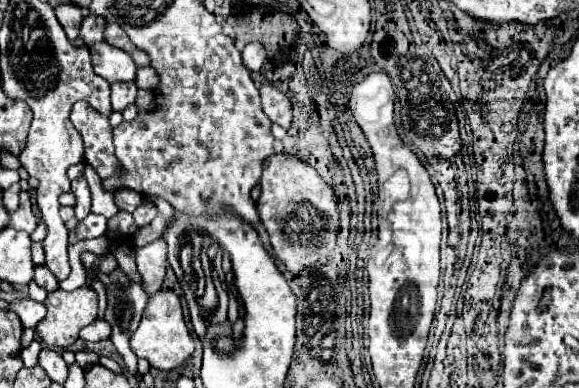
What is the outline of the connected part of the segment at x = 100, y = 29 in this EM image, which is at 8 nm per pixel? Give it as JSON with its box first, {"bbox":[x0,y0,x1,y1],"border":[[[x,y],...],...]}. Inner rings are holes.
{"bbox":[80,16,106,44],"border":[[[86,16],[82,26],[80,26],[80,40],[84,44],[94,44],[104,40],[104,28],[106,28],[106,18],[100,16]]]}

